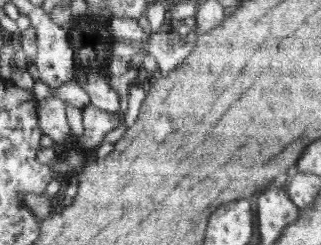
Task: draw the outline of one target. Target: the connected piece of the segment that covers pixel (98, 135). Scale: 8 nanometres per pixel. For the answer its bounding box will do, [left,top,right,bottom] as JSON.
[77,104,123,149]

